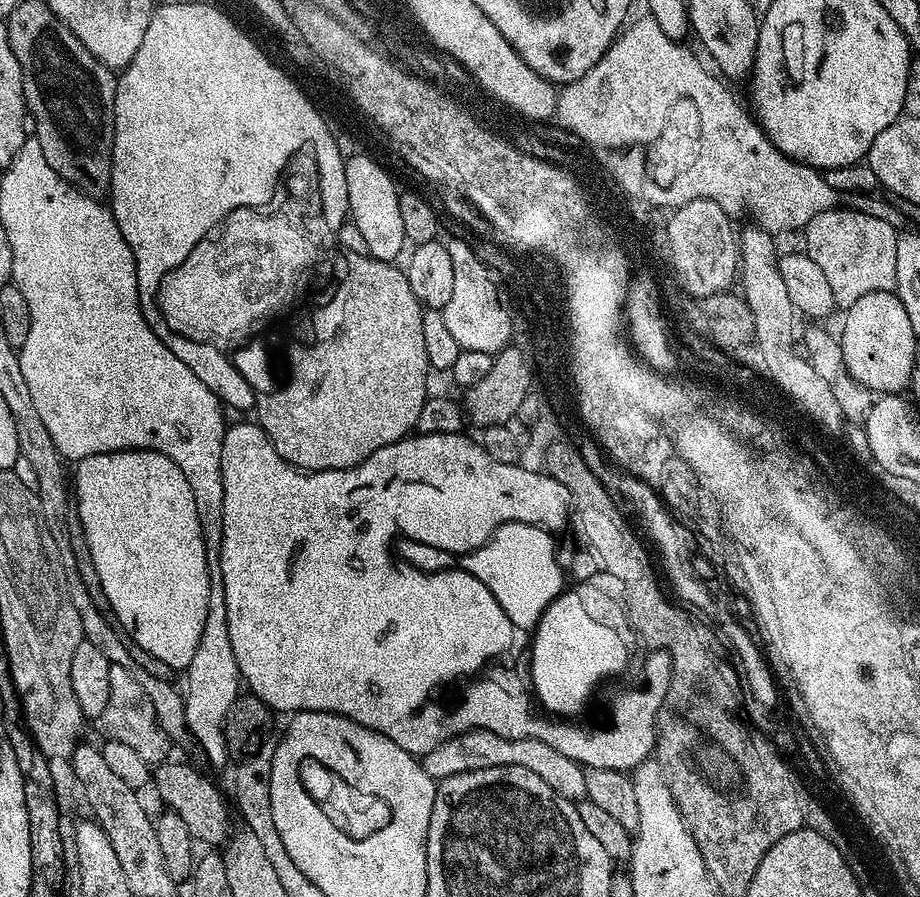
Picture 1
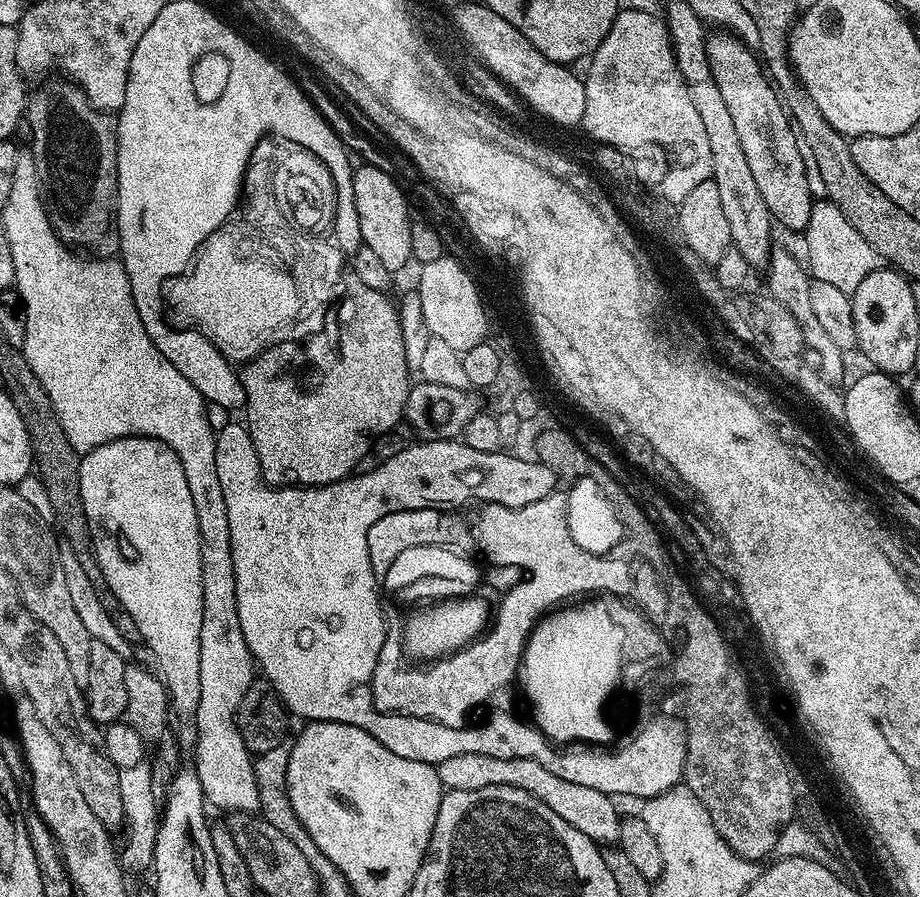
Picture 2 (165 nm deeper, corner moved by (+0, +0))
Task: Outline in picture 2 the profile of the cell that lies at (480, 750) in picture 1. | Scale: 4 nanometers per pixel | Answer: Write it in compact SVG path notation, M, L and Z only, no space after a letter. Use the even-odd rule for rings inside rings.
M458 754L455 758L446 758L446 762L435 765L436 773L445 789L482 790L485 786L514 786L534 794L558 818L566 818L574 830L582 830L586 838L601 846L612 846L620 839L621 813L616 813L617 801L602 790L590 790L590 786L577 786L575 782L565 782L558 774L546 770L546 766L530 758L490 758L490 754Z

